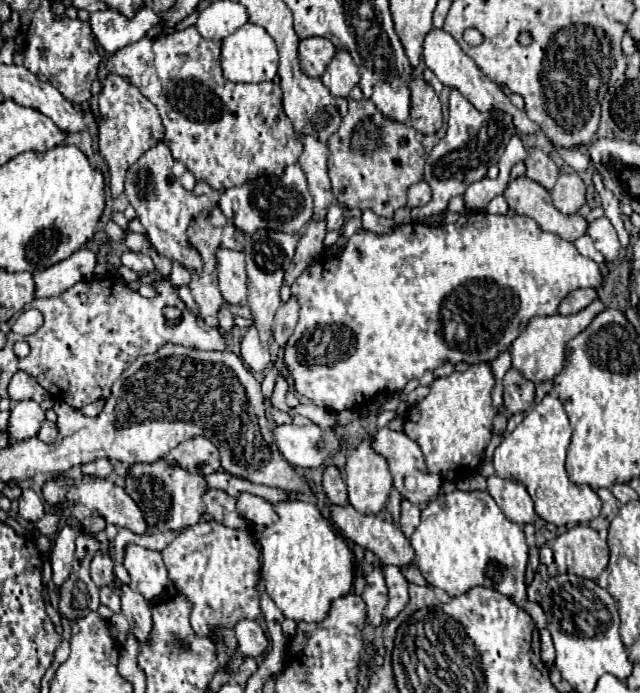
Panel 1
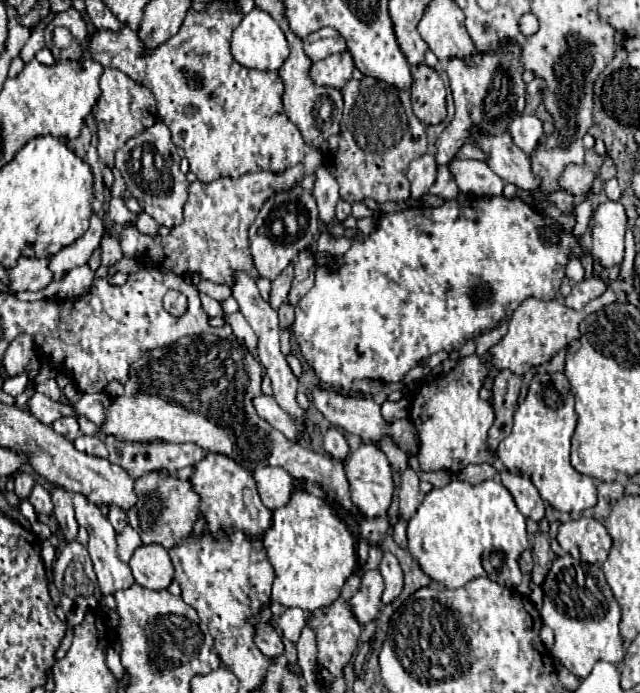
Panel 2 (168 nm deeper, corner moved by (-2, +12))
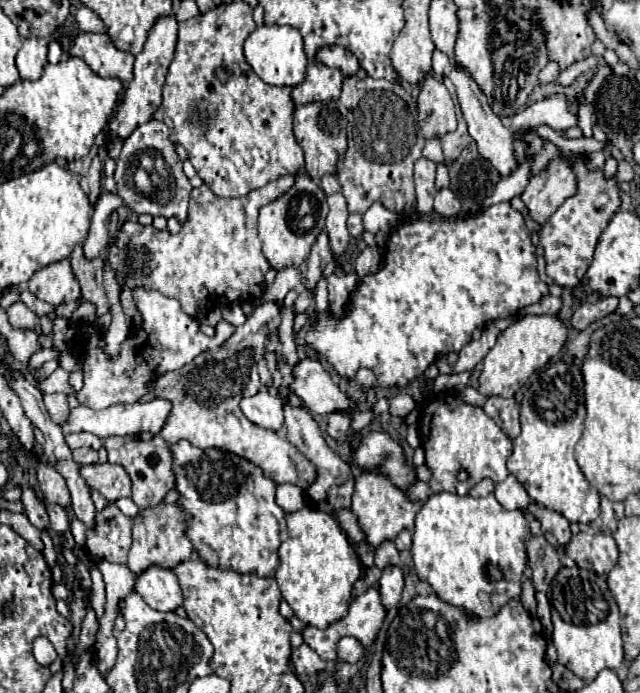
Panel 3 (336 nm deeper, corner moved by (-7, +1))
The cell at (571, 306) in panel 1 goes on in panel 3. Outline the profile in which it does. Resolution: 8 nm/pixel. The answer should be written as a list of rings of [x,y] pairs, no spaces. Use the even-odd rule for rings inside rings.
[[[601,297],[593,303],[583,303],[577,307],[577,311],[573,313],[573,319],[571,319],[571,325],[575,329],[585,329],[587,325],[591,325],[593,321],[613,313],[617,307],[617,297]]]

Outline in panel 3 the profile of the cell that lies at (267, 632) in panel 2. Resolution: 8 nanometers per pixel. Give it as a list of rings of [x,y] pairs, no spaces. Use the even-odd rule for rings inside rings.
[[[305,643],[298,648],[292,648],[290,660],[299,675],[313,675],[325,669],[325,661],[321,661],[321,657]]]

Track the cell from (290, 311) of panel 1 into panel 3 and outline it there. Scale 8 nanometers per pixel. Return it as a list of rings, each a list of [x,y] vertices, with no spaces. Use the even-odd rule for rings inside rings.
[[[323,233],[323,235],[319,235],[319,239],[317,239],[315,247],[311,249],[311,255],[309,255],[309,259],[307,259],[307,273],[305,273],[305,277],[303,277],[305,289],[309,289],[309,291],[315,289],[317,281],[319,281],[321,275],[323,275],[325,265],[327,265],[331,259],[333,259],[333,255],[331,255],[329,239],[327,239],[327,233]]]

